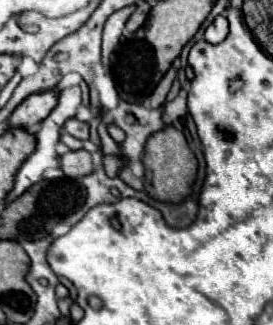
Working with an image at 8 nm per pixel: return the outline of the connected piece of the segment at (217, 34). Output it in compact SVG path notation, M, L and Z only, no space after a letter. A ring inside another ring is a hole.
M218 16L218 18L206 28L204 38L206 38L206 42L210 42L210 44L220 44L220 42L226 38L226 34L228 34L228 20L226 20L224 16Z

